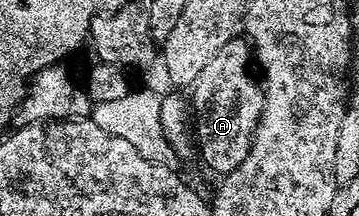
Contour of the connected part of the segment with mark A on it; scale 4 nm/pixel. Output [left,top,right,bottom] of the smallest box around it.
[191,36,265,174]

